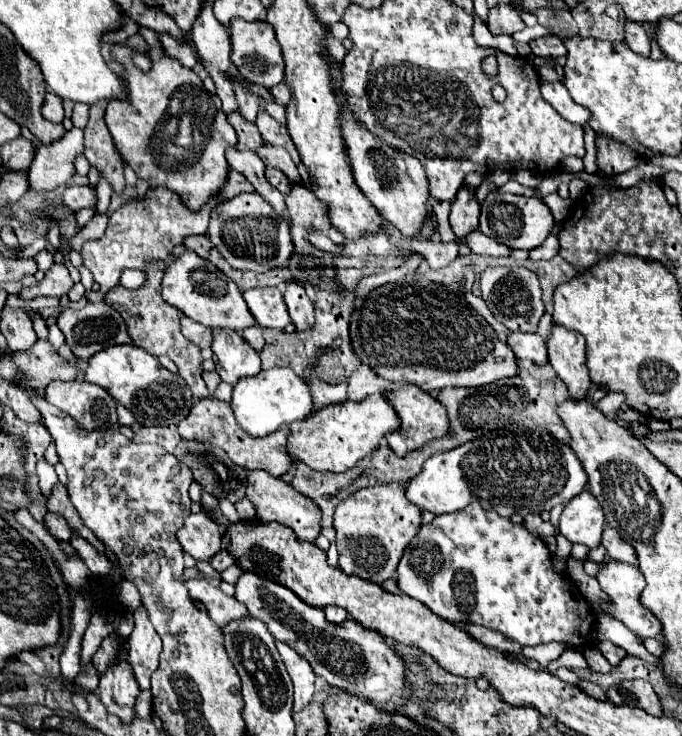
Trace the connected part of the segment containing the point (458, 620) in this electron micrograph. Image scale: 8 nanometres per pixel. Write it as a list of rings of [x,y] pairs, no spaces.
[[[471,502],[471,506],[455,514],[441,514],[431,524],[421,526],[397,566],[397,586],[403,594],[421,600],[437,616],[453,624],[479,624],[499,630],[523,646],[563,642],[573,648],[585,648],[591,644],[595,628],[591,606],[581,594],[577,600],[573,580],[553,570],[551,552],[545,542],[525,526],[511,524],[509,518],[501,518],[493,510],[483,510],[479,502]]]

